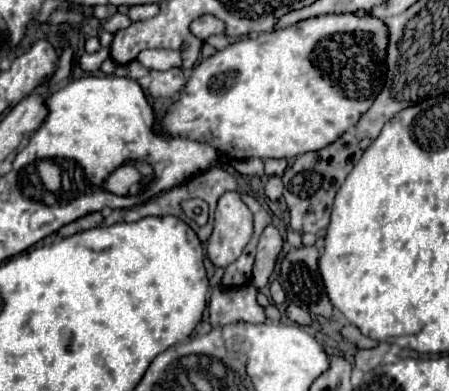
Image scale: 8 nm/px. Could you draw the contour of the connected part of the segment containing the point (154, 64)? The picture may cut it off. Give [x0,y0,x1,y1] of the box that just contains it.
[137,49,181,71]

